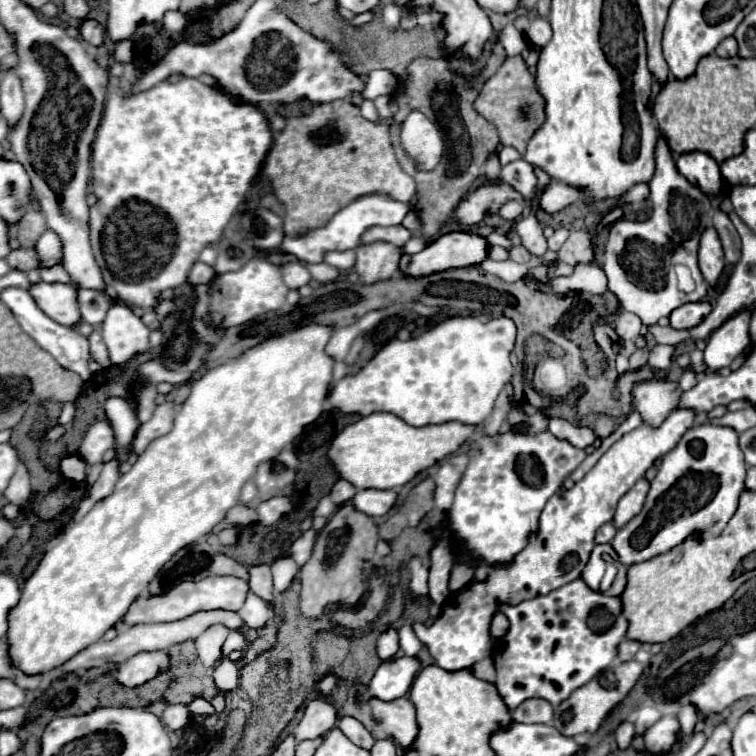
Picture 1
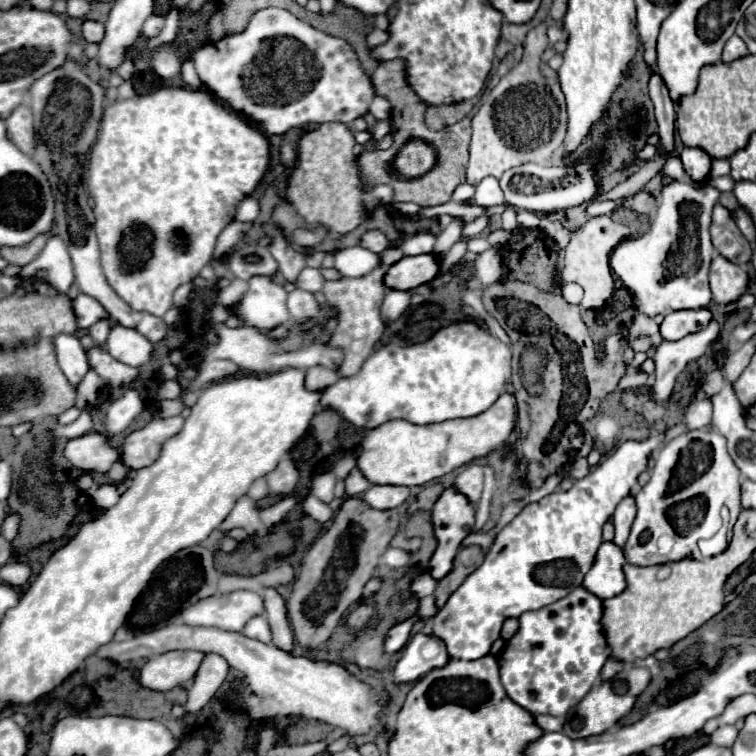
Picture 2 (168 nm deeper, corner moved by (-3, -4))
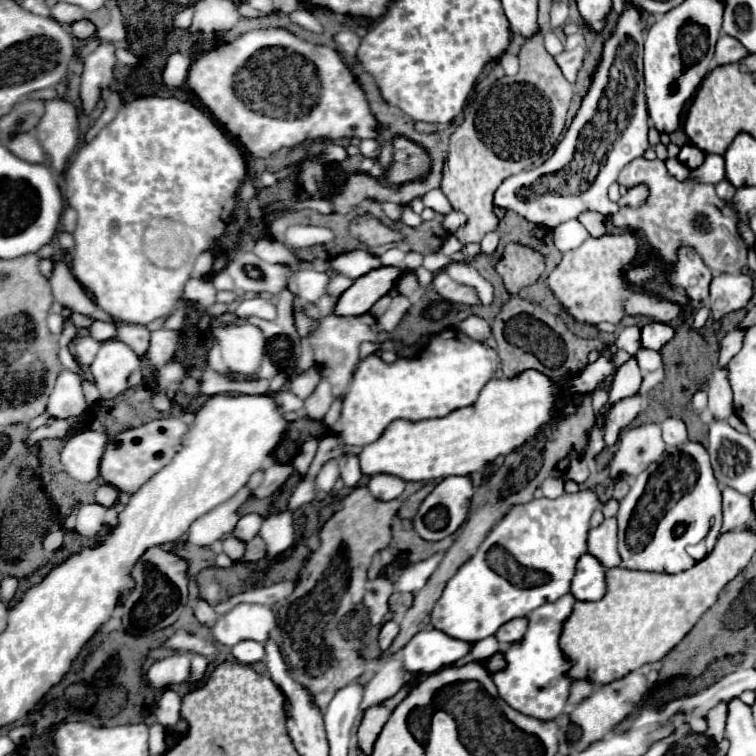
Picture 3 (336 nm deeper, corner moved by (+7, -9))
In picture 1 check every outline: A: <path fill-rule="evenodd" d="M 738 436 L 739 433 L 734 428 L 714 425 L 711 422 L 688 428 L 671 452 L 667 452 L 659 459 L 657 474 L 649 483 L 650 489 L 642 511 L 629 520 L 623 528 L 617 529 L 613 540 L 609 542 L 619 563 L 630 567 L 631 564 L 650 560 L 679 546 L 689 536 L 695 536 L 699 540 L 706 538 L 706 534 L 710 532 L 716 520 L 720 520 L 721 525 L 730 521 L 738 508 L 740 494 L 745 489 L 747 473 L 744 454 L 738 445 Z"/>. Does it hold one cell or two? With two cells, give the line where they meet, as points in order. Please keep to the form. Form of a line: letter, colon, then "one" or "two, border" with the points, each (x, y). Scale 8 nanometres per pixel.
A: one

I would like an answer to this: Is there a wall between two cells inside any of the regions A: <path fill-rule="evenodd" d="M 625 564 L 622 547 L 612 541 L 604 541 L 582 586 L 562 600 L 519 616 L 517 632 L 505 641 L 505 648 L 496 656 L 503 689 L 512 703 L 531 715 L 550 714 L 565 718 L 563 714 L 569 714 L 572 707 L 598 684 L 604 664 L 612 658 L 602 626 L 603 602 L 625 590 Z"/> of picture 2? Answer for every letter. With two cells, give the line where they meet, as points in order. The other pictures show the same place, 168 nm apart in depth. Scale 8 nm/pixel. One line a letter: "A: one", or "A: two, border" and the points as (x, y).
A: two, border (582, 586), (586, 587), (603, 601)

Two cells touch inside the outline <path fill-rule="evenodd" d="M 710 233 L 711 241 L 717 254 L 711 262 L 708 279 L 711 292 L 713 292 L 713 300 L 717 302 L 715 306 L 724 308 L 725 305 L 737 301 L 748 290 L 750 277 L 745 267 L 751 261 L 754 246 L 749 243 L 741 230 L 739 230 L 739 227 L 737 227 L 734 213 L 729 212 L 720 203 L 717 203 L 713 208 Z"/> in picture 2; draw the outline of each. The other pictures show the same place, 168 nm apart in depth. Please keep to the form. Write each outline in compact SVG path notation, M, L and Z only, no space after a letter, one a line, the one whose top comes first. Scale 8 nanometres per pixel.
M720 203L713 208L710 233L718 255L725 257L732 264L748 266L754 246L737 227L734 213L729 212Z
M716 254L716 256L713 257L708 272L708 279L711 292L713 292L713 300L717 302L715 306L724 308L725 305L737 301L741 295L746 294L748 281L750 280L746 269L745 266L732 264L731 261L726 260L726 258L721 255Z

